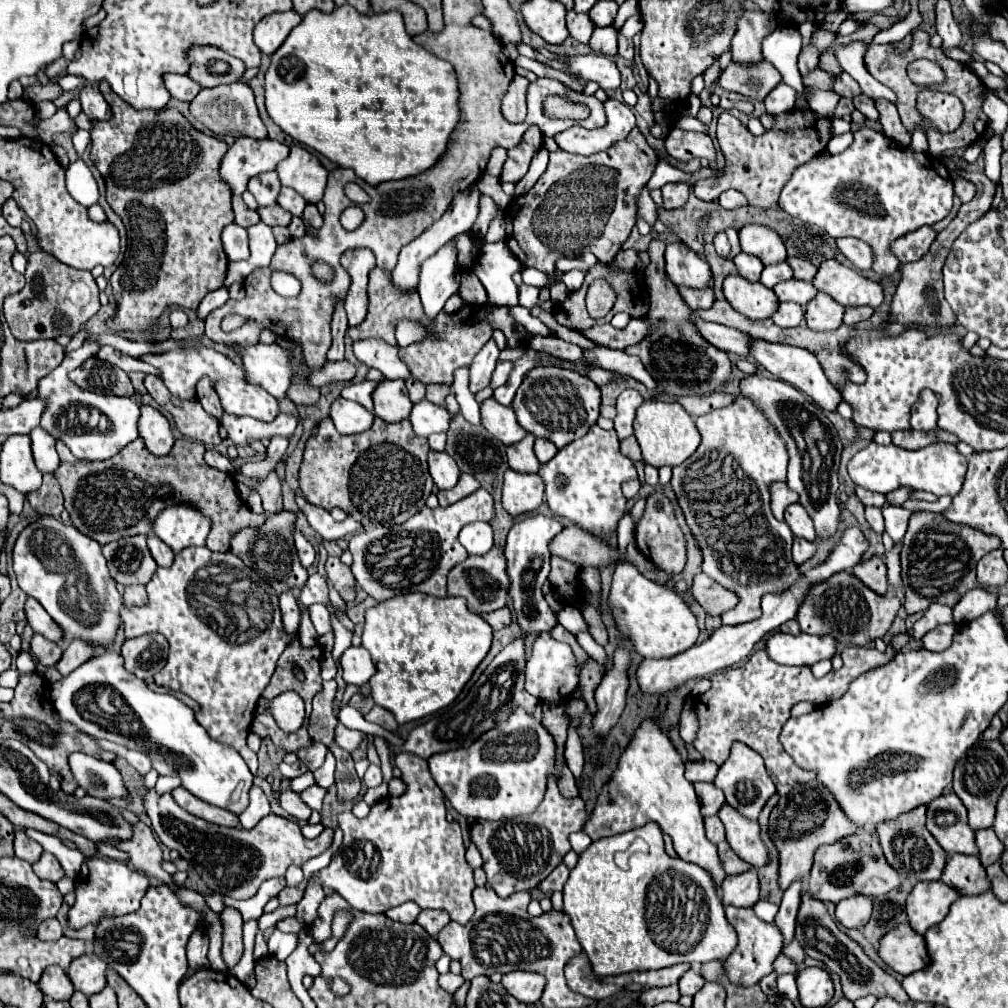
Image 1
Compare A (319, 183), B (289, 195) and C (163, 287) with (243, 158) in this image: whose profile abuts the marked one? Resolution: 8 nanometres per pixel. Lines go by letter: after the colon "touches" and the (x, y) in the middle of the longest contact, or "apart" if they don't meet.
A: touches (283, 159)
B: apart
C: touches (220, 172)

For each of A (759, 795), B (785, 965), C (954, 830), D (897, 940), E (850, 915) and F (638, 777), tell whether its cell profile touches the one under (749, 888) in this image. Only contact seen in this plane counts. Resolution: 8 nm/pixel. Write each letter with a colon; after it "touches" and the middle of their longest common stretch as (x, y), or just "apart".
A: apart
B: apart
C: apart
D: apart
E: apart
F: touches (721, 884)

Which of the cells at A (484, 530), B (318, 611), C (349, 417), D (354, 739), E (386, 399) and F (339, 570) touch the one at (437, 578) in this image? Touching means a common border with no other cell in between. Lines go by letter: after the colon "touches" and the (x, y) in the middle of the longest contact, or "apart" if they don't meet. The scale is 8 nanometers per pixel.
A: touches (464, 526)
B: apart
C: apart
D: apart
E: apart
F: touches (353, 575)

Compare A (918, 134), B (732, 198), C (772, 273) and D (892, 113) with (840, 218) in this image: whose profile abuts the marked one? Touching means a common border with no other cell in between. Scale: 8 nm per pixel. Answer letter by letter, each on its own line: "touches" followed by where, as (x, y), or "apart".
A: touches (916, 150)
B: apart
C: apart
D: touches (895, 141)

